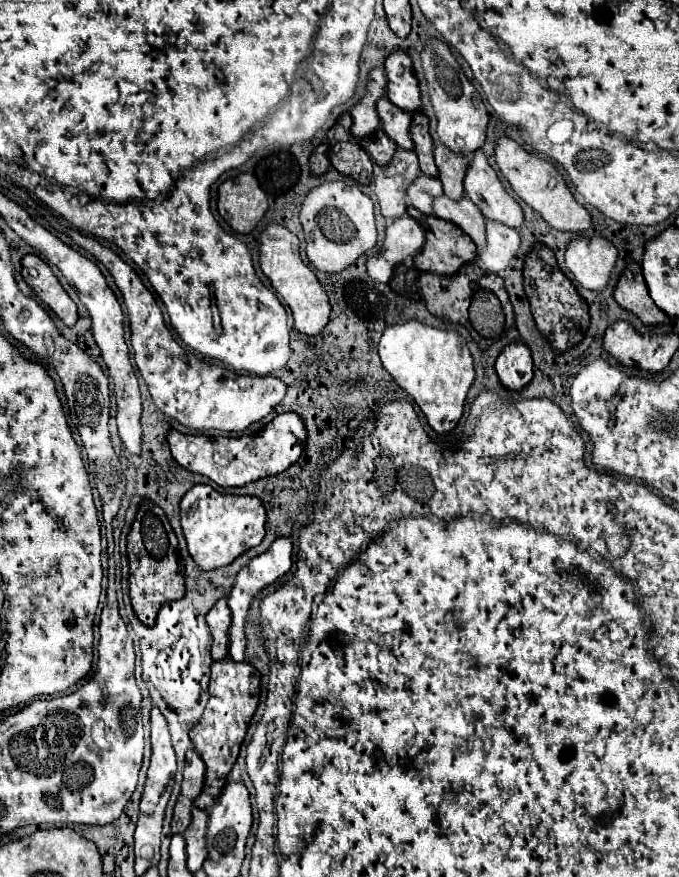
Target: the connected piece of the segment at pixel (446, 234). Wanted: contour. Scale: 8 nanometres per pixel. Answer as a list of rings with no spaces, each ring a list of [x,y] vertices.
[[[413,206],[407,208],[407,212],[419,220],[419,224],[423,226],[425,230],[425,246],[421,248],[421,252],[415,256],[415,266],[423,272],[435,272],[435,274],[443,274],[443,276],[451,276],[455,274],[463,264],[467,262],[473,262],[475,260],[475,254],[477,254],[477,248],[473,244],[473,240],[461,230],[457,228],[453,222],[447,222],[447,220],[441,220],[441,218],[435,218],[435,216],[425,216],[421,212],[417,212]]]

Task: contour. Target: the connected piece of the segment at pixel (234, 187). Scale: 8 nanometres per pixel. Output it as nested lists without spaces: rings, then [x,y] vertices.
[[[239,174],[219,186],[217,210],[239,234],[249,234],[267,210],[267,196],[253,174]]]

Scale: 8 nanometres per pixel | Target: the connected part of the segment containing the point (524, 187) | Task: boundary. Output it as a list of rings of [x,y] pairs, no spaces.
[[[501,136],[495,144],[495,162],[497,162],[501,174],[509,180],[513,192],[521,200],[525,200],[533,210],[537,210],[553,228],[571,230],[571,232],[585,232],[591,228],[589,212],[573,198],[565,178],[549,160],[529,154],[515,140]]]

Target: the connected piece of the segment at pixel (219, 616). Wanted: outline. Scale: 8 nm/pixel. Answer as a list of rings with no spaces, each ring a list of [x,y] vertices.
[[[221,598],[209,612],[207,612],[207,624],[211,628],[213,646],[211,656],[213,660],[221,660],[227,656],[227,630],[229,630],[229,608],[225,606],[225,598]]]

